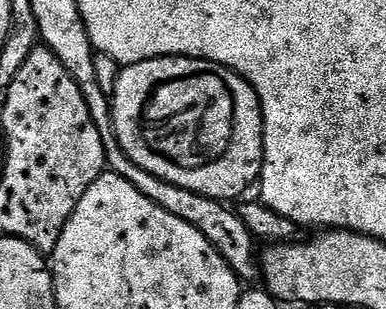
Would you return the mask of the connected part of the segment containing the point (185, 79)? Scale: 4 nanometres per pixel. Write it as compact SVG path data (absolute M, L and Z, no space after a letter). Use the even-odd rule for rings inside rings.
M157 57L125 66L118 74L117 83L114 84L110 109L111 119L114 121L115 137L128 159L132 163L138 164L144 171L148 171L170 184L175 184L176 187L187 188L188 191L211 197L212 200L218 202L230 203L233 202L230 201L233 197L241 198L243 196L241 193L253 181L255 184L259 180L262 171L262 108L253 87L239 73L225 69L223 65L217 65L211 61L201 61L195 57Z

